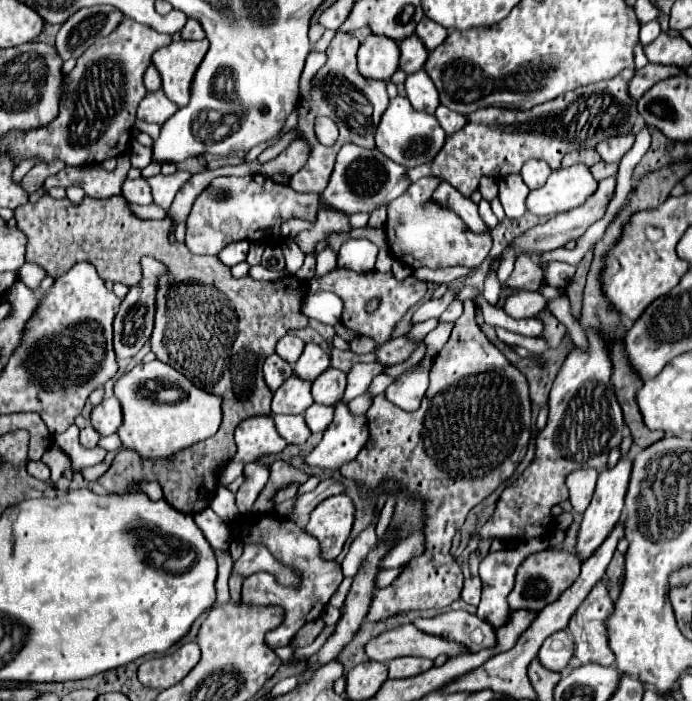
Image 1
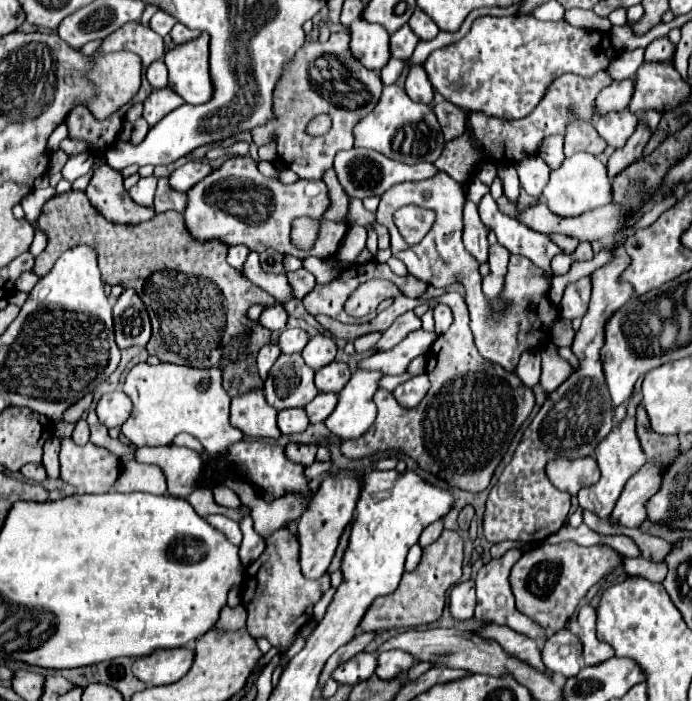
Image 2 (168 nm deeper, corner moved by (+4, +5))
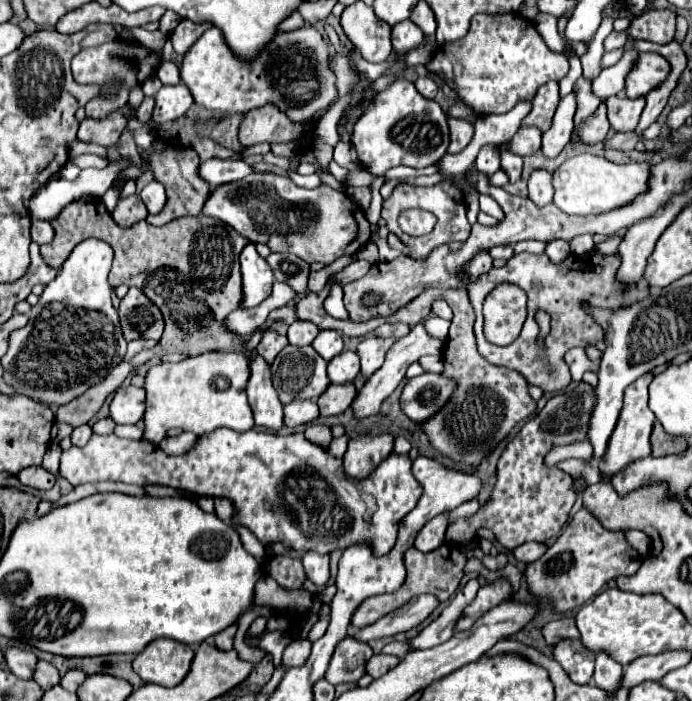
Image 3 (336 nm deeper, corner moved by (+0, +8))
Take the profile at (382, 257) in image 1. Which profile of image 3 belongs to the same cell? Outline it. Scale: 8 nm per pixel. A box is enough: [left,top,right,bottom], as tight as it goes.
[351,79,449,225]

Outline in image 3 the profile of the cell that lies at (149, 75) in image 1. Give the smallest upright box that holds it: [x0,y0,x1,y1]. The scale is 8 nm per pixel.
[157,61,181,85]

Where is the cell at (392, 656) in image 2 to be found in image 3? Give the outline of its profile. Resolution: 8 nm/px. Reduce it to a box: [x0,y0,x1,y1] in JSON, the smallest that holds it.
[367,653,401,679]

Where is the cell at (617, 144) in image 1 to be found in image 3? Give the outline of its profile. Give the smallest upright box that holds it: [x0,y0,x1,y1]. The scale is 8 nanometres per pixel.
[605,95,645,133]

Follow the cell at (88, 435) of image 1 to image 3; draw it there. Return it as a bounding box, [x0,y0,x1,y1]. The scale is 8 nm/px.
[71,425,93,447]

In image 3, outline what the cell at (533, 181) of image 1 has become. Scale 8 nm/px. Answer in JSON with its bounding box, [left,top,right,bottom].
[529,169,553,207]

